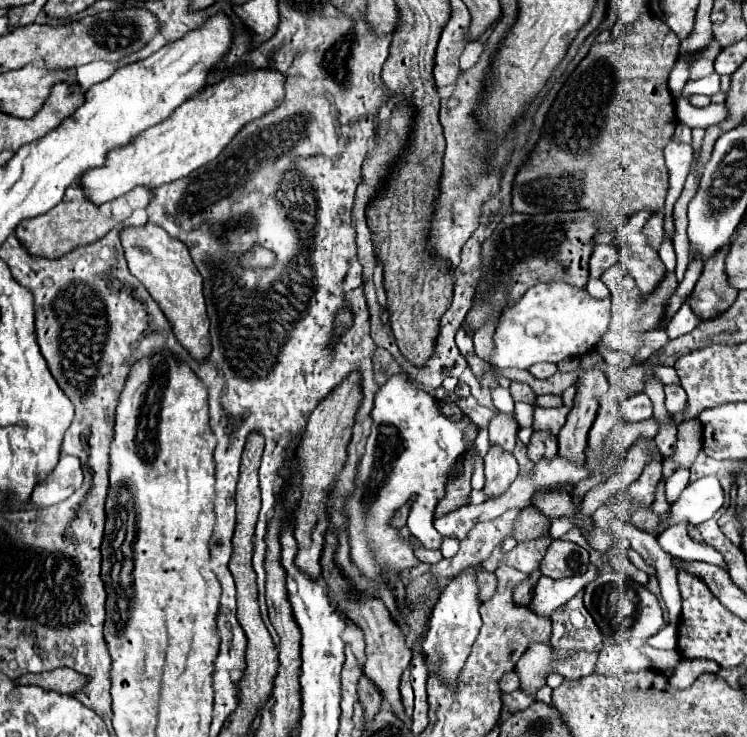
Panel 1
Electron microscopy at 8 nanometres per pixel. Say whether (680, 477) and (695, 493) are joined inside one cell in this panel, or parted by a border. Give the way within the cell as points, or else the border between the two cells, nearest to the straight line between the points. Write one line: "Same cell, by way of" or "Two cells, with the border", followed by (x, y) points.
Two cells, with the border (671, 505), (674, 504), (674, 502), (676, 502), (678, 498), (680, 498), (682, 492), (686, 489), (686, 486), (689, 485), (689, 483)

